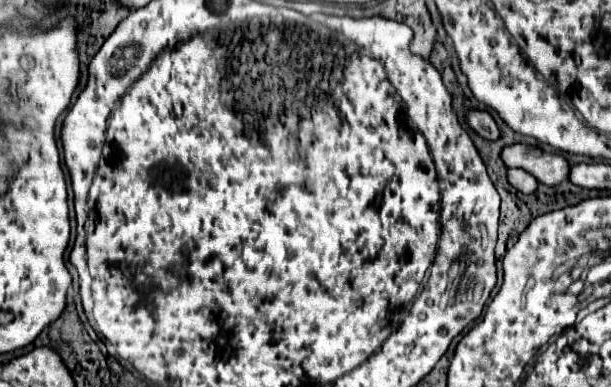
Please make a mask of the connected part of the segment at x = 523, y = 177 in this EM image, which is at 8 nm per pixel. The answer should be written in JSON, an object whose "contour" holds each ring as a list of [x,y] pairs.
{"contour":[[[509,168],[509,170],[507,170],[507,180],[509,180],[509,184],[511,184],[513,188],[517,188],[517,190],[523,192],[523,194],[535,192],[535,188],[537,188],[537,184],[539,184],[529,172],[519,170],[519,168]]]}

